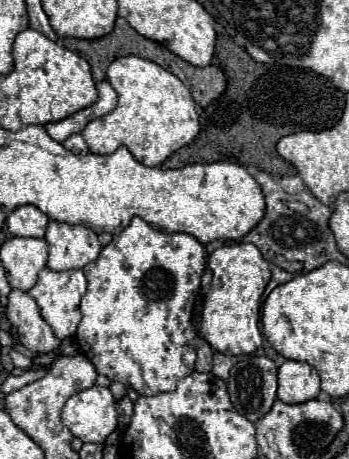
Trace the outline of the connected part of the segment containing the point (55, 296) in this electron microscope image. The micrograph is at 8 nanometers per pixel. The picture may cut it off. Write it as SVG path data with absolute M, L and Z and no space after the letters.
M44 268L38 276L38 282L32 290L28 290L28 294L38 302L38 308L40 308L40 314L42 318L50 324L50 328L54 330L56 338L64 340L64 338L70 338L76 334L76 328L80 324L80 300L86 292L86 278L84 278L84 272L82 270L66 270L66 272L54 272L50 268Z

